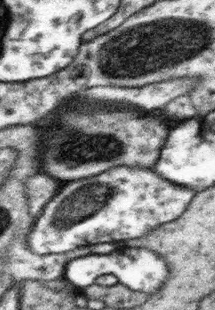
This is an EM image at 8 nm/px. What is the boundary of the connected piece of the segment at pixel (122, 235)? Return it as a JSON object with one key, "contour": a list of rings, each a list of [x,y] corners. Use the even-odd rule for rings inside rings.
{"contour":[[[116,166],[90,178],[62,183],[39,172],[25,182],[29,213],[35,218],[26,238],[30,255],[68,253],[102,243],[148,236],[158,226],[176,221],[198,190],[170,182],[152,167]]]}

